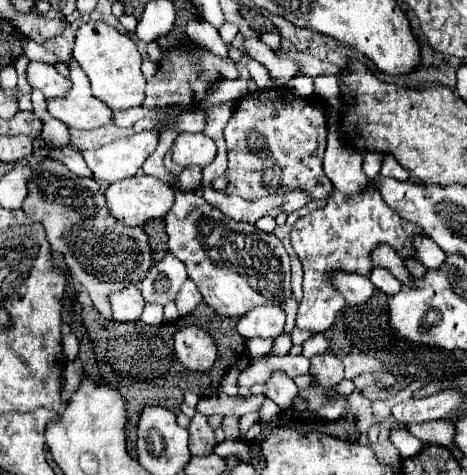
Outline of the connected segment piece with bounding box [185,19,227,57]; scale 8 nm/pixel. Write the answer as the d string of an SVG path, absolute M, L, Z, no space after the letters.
M191 19L187 23L187 37L198 46L207 47L209 51L213 51L215 55L225 57L227 55L227 47L221 41L218 30L205 19Z

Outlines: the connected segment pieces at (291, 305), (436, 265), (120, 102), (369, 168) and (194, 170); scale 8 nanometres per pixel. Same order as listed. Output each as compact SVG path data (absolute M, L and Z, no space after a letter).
M291 297L289 301L287 301L287 325L285 325L285 333L289 335L291 333L291 329L295 327L295 315L297 315L297 301L295 301L295 297Z
M417 235L415 237L415 245L417 245L417 255L419 255L419 261L427 267L427 269L441 269L447 255L445 251L439 249L437 243L431 241L431 237L423 237L423 235Z
M87 21L77 29L73 57L87 73L93 97L103 101L113 111L139 107L145 99L145 77L141 73L141 55L137 45L127 35L103 21Z
M365 153L365 161L363 161L363 171L369 179L375 179L379 175L379 169L381 169L381 161L383 161L383 155L381 153Z
M193 165L193 167L187 167L183 169L183 173L179 175L179 189L181 191L195 191L195 187L201 185L201 167Z

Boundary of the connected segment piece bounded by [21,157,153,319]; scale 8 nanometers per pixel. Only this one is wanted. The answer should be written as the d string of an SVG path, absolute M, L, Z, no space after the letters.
M43 159L27 181L27 197L21 207L29 219L43 223L53 251L65 257L69 273L91 295L97 311L105 317L109 313L109 293L141 281L151 263L149 237L143 227L129 227L105 209L105 195L101 185L89 177L73 175L61 161Z

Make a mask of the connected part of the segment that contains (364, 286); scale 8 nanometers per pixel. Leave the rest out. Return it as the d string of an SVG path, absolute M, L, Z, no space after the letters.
M333 273L333 285L341 289L343 297L347 297L347 303L351 307L365 305L377 291L367 275L353 275L353 273Z

